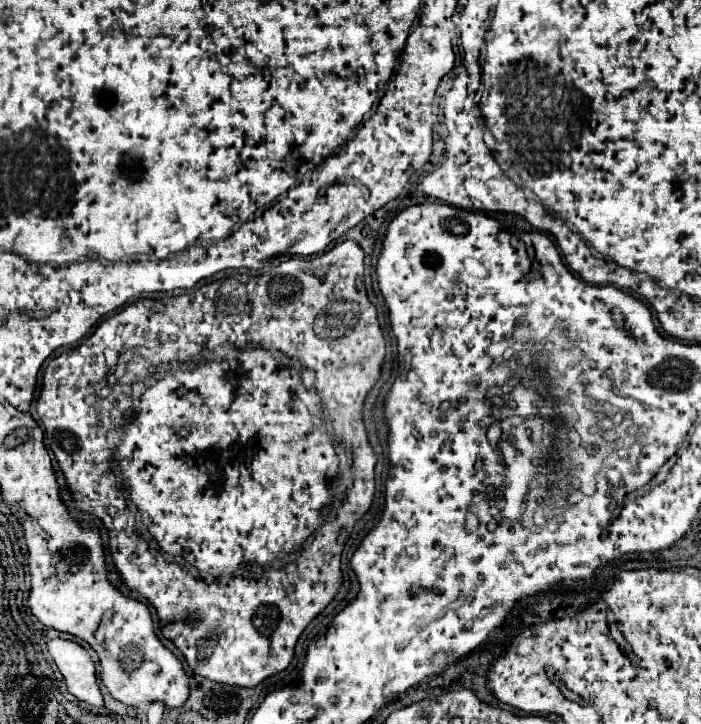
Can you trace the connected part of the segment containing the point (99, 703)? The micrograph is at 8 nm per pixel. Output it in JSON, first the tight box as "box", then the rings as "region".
{"box":[48,639,104,707],"region":[[[52,639],[48,641],[48,653],[62,673],[68,691],[78,701],[94,707],[104,707],[104,699],[96,683],[94,661],[82,645],[68,639]]]}

